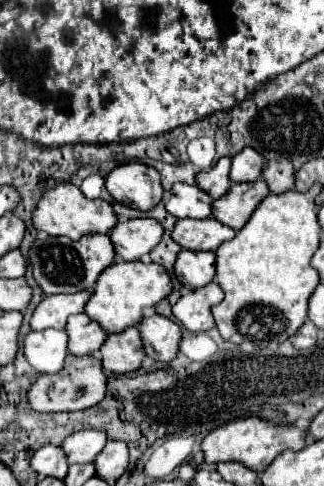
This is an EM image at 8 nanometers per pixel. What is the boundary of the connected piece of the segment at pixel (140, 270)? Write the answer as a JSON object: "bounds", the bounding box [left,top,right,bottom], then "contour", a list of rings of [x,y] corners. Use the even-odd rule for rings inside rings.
{"bounds":[85,261,173,333],"contour":[[[119,261],[113,267],[105,269],[101,273],[101,281],[97,281],[97,287],[93,291],[93,297],[89,299],[89,305],[85,305],[85,313],[89,317],[97,319],[107,333],[121,333],[127,327],[135,327],[143,319],[143,309],[155,307],[161,299],[169,297],[173,291],[173,283],[169,273],[163,265],[157,263],[125,263]]]}

